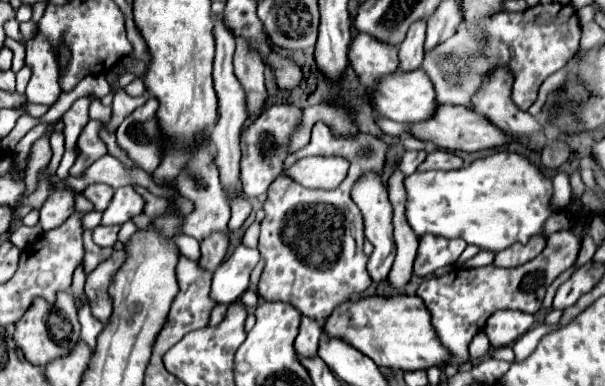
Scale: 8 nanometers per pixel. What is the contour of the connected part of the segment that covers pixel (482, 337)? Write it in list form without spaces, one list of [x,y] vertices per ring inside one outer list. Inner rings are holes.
[[[478,332],[470,344],[470,360],[480,362],[480,358],[484,358],[488,352],[490,352],[490,342],[484,332]]]

